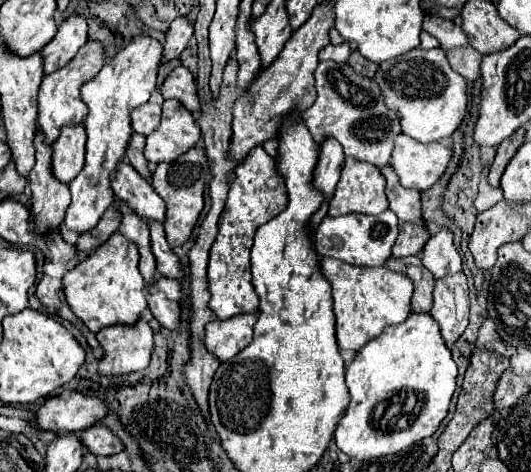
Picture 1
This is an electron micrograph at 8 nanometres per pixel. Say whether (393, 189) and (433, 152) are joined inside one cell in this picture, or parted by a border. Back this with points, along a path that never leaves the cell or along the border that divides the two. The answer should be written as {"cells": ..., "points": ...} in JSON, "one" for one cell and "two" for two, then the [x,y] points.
{"cells":"two","points":[[388,164],[395,170],[395,173],[399,178],[399,183],[403,187],[418,189],[420,192]]}

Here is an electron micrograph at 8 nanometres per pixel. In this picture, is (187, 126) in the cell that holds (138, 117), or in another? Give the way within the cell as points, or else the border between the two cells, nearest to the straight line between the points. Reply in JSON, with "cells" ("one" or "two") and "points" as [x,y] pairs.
{"cells":"two","points":[[146,136],[153,134],[153,131],[155,131],[155,129],[157,129],[157,127],[160,125],[162,105]]}

